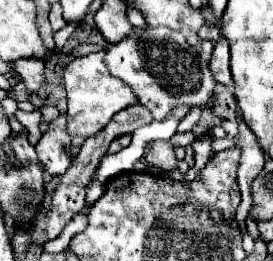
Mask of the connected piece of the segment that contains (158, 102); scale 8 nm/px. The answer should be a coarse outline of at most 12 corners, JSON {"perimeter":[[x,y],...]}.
{"perimeter":[[133,28],[105,64],[155,120],[217,84],[185,36]]}

